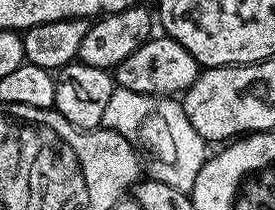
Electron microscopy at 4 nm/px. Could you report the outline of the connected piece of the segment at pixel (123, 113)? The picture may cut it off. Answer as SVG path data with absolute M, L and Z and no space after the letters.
M116 88L114 95L109 99L109 104L105 107L102 128L112 129L125 135L125 139L129 139L132 145L145 154L146 168L147 165L151 168L150 176L154 180L169 183L169 187L185 194L190 194L193 183L197 183L197 175L209 156L208 142L204 141L201 135L197 135L197 131L193 131L193 123L189 123L182 104L175 97L154 97L141 95L137 91Z

